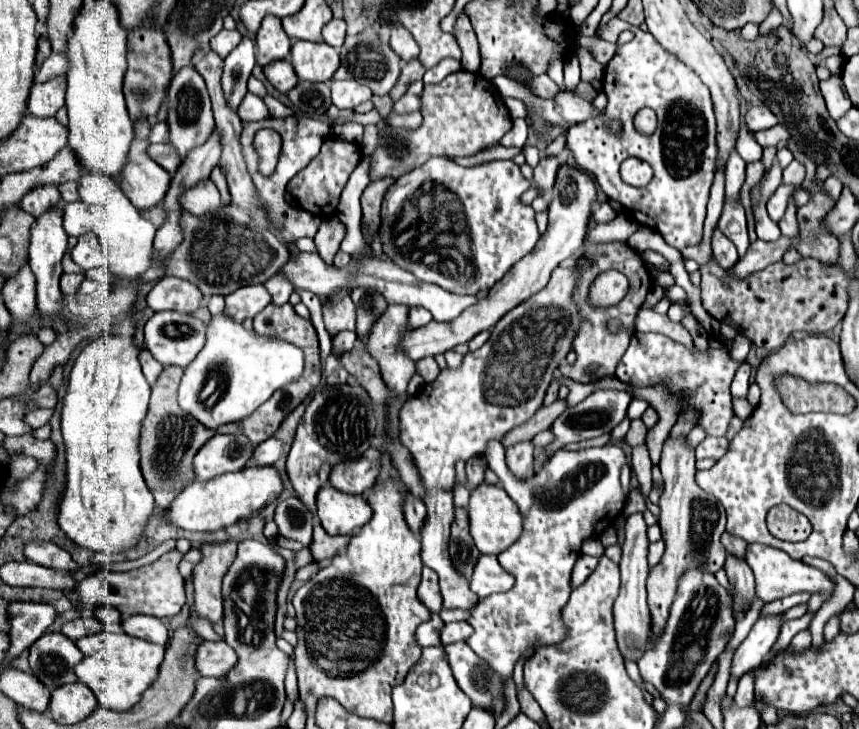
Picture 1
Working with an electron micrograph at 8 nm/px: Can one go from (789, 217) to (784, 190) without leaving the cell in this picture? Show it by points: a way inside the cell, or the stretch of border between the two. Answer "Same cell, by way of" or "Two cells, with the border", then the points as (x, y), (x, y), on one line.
Two cells, with the border (778, 222), (781, 220), (781, 217), (783, 217), (783, 215), (785, 214), (788, 198), (793, 194)

